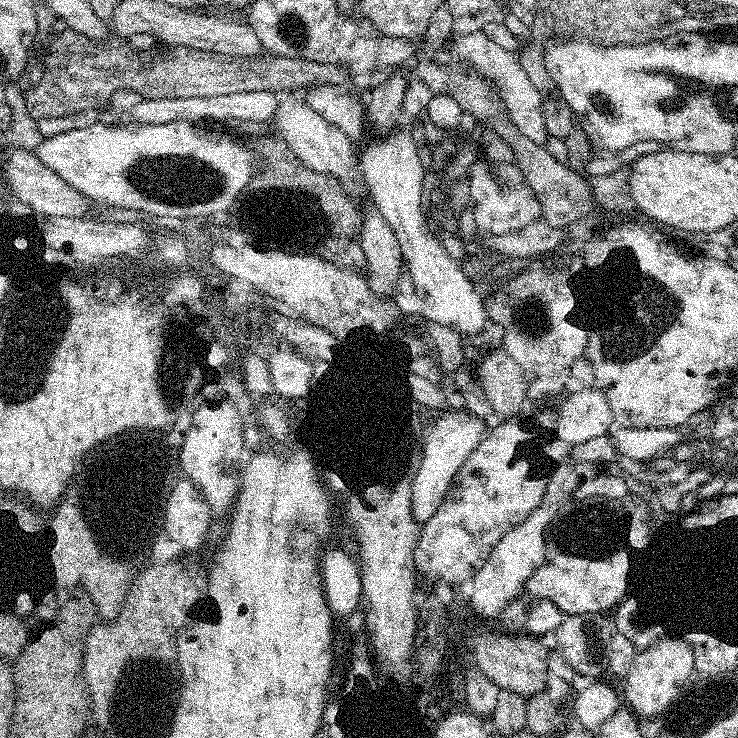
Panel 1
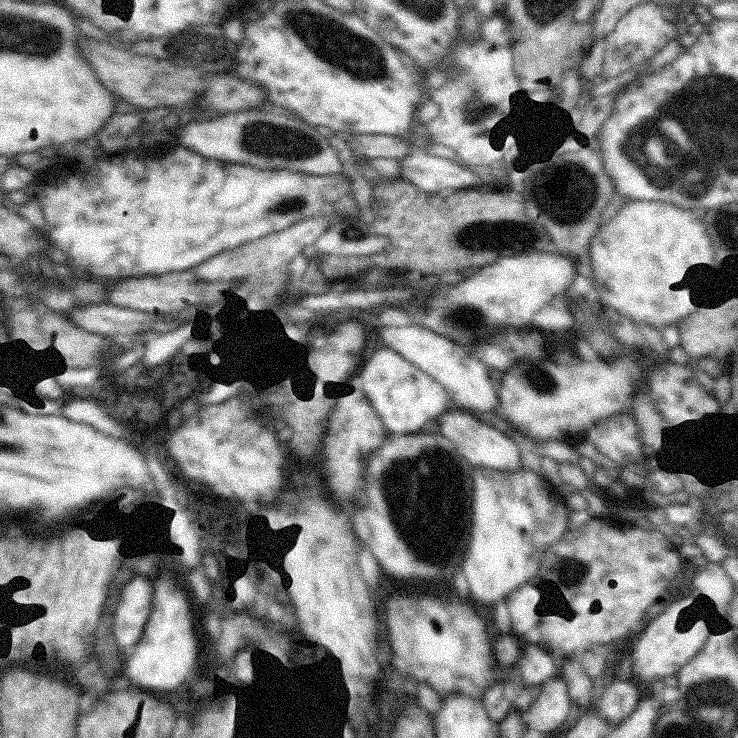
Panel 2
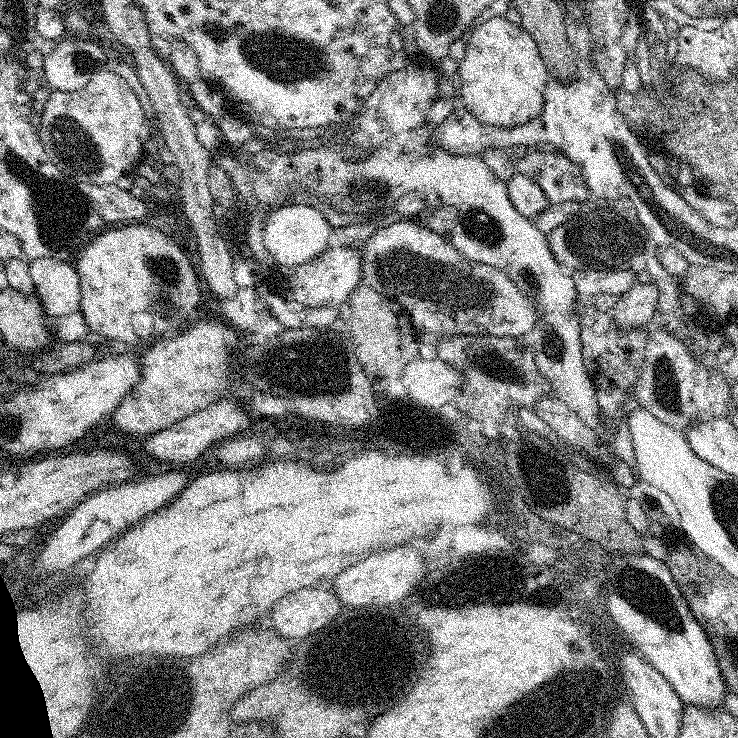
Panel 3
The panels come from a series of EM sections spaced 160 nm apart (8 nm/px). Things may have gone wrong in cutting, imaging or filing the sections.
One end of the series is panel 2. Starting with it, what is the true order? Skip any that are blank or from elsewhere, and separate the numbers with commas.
2, 1, 3

